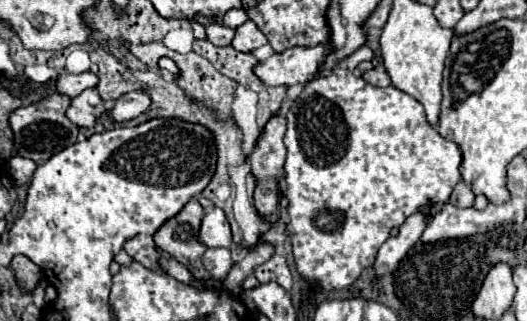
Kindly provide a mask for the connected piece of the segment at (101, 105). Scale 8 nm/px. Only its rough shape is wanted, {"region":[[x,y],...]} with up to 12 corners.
{"region":[[95,89],[77,95],[67,117],[77,127],[93,127],[105,113]]}

